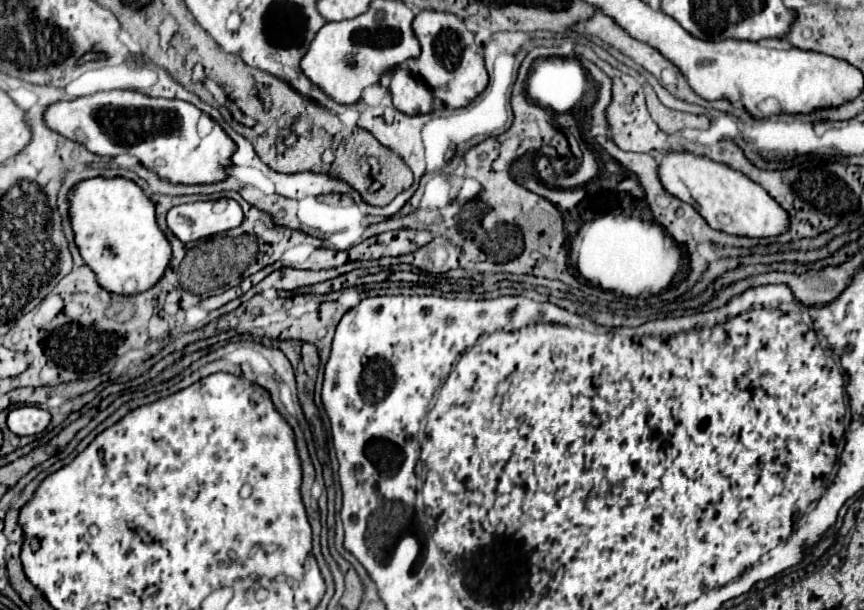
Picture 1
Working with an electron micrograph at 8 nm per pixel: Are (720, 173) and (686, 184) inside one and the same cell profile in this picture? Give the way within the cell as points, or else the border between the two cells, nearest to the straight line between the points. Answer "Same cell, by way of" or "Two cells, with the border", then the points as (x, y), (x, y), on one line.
Same cell, by way of (703, 176)

